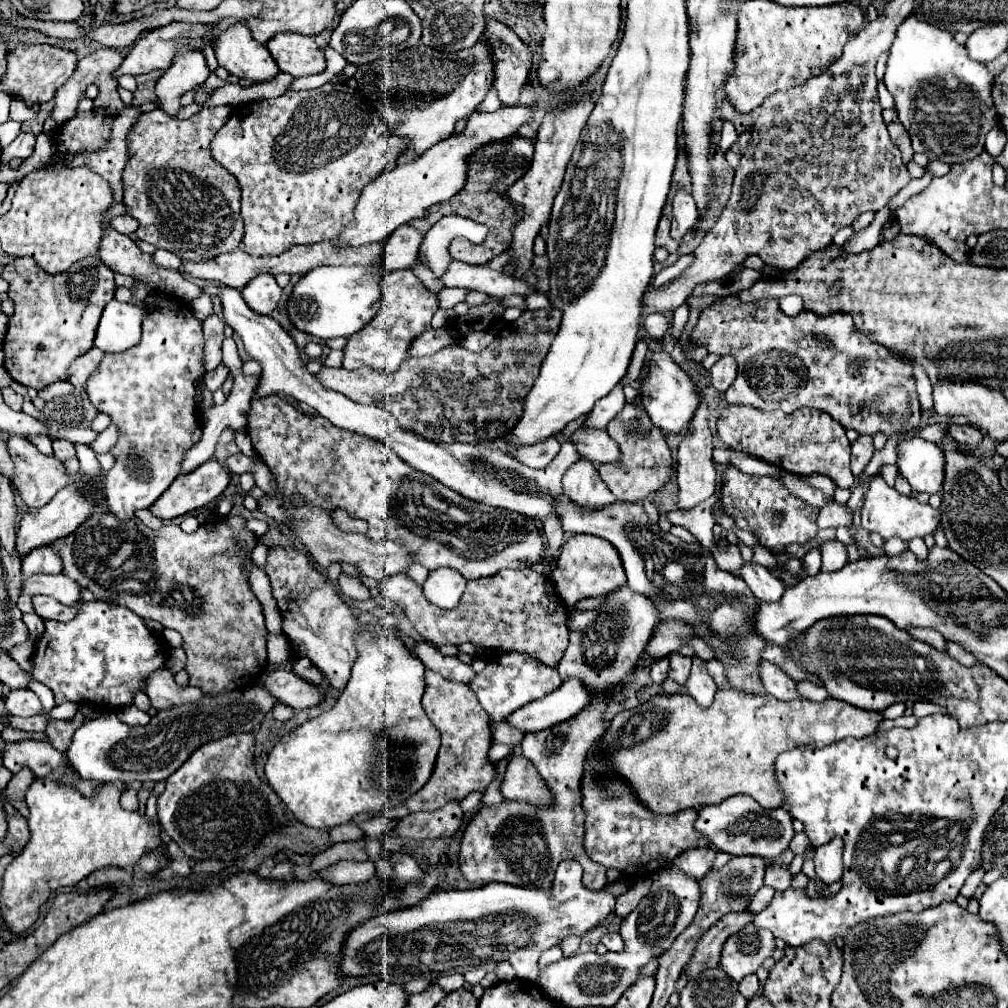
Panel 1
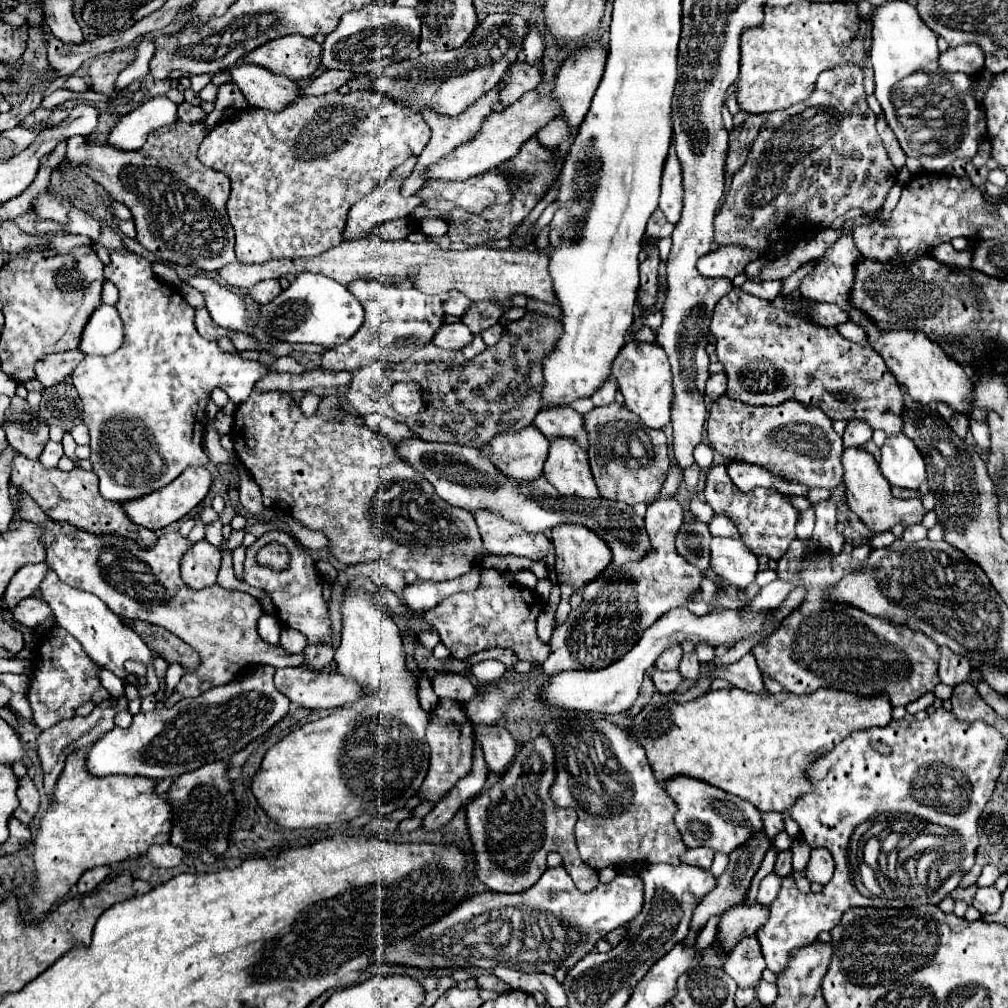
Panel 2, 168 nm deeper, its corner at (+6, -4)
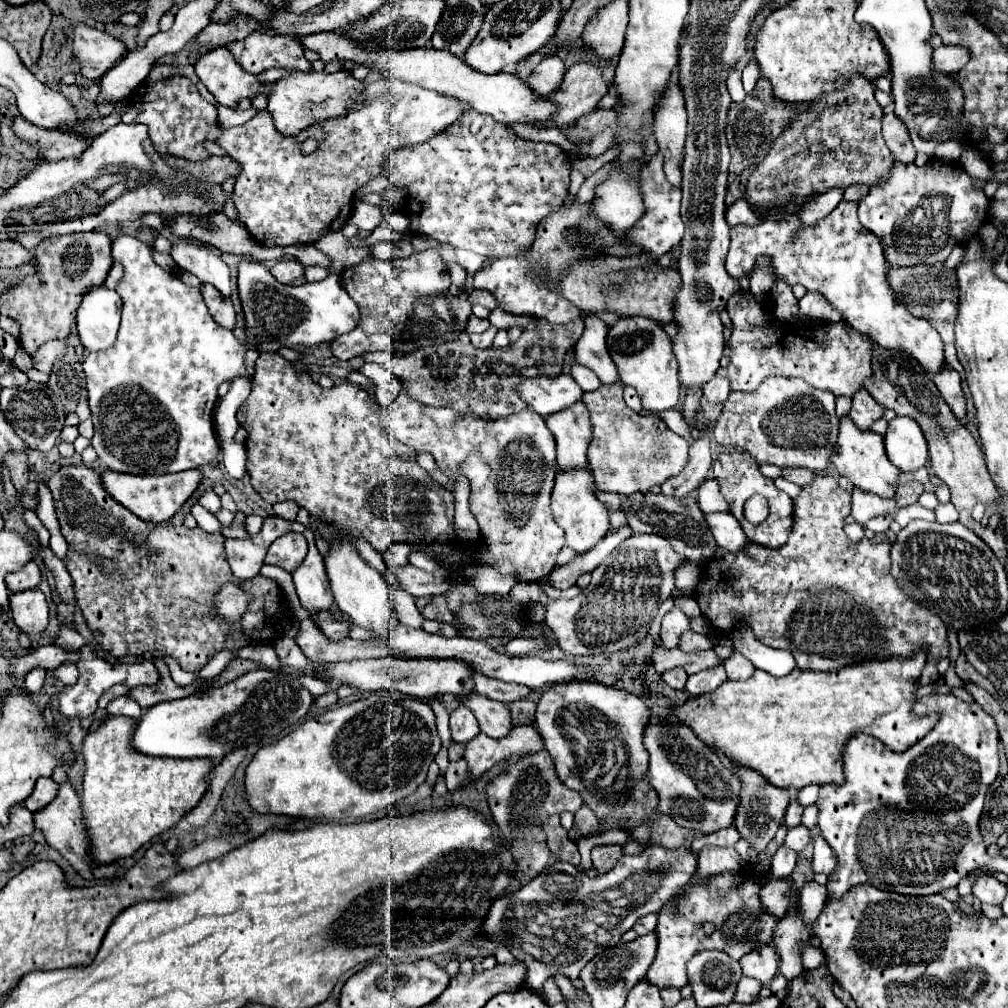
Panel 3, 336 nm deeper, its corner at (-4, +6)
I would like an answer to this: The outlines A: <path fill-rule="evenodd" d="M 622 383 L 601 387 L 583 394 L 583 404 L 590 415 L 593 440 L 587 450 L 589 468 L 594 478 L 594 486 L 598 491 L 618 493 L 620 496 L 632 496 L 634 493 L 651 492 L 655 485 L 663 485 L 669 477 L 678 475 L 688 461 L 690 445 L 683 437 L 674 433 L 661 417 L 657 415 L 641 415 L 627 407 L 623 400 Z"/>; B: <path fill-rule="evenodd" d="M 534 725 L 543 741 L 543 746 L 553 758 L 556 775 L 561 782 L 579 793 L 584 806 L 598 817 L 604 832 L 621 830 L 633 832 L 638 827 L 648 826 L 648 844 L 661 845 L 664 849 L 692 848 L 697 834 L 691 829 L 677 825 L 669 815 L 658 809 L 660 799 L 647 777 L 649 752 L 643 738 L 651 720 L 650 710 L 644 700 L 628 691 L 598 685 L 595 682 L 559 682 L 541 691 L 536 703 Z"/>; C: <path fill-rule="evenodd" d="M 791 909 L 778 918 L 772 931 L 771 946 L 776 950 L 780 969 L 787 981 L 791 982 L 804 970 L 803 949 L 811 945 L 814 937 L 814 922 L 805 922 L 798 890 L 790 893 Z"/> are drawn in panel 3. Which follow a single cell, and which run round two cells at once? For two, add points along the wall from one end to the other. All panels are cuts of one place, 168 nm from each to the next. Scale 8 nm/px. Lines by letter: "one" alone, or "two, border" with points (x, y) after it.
A: one
B: one
C: one

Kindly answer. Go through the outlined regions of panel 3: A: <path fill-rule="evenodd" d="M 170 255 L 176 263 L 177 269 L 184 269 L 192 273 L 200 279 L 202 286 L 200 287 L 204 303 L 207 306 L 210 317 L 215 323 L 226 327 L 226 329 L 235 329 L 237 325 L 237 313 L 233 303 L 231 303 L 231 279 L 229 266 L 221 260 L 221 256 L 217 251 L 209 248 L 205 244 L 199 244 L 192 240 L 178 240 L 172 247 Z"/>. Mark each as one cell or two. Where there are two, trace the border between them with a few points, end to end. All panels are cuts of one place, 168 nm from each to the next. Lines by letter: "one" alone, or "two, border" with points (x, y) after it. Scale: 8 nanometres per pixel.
A: two, border (202, 284), (211, 284), (225, 299), (229, 300)

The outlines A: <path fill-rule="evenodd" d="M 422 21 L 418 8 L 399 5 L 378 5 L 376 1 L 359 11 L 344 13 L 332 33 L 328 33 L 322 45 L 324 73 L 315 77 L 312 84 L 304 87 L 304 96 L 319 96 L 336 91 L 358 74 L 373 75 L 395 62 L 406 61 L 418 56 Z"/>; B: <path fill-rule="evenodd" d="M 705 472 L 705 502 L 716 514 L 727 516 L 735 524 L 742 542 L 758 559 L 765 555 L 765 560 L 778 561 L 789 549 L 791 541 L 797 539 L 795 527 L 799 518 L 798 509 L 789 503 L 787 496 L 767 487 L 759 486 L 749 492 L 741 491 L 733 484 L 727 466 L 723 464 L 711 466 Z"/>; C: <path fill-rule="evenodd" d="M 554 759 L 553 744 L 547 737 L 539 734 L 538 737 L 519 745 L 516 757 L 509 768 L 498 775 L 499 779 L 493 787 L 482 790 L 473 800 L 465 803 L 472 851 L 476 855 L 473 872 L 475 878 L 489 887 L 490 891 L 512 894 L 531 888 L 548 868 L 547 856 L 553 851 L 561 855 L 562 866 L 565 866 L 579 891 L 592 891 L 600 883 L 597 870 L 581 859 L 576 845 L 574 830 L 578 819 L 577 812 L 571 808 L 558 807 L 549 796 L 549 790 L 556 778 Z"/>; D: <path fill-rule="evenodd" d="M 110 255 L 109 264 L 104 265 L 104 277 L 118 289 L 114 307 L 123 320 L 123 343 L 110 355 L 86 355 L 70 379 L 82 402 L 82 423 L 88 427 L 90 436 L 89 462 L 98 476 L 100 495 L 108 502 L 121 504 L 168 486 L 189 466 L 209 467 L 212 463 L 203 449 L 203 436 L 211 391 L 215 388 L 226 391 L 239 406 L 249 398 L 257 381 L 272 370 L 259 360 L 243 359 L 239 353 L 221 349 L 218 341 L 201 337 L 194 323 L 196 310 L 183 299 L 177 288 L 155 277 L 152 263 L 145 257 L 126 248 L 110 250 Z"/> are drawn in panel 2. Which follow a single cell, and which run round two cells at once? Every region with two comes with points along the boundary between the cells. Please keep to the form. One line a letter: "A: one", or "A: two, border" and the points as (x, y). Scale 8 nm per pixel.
A: two, border (325, 70), (343, 69), (357, 74)
B: one
C: one
D: one

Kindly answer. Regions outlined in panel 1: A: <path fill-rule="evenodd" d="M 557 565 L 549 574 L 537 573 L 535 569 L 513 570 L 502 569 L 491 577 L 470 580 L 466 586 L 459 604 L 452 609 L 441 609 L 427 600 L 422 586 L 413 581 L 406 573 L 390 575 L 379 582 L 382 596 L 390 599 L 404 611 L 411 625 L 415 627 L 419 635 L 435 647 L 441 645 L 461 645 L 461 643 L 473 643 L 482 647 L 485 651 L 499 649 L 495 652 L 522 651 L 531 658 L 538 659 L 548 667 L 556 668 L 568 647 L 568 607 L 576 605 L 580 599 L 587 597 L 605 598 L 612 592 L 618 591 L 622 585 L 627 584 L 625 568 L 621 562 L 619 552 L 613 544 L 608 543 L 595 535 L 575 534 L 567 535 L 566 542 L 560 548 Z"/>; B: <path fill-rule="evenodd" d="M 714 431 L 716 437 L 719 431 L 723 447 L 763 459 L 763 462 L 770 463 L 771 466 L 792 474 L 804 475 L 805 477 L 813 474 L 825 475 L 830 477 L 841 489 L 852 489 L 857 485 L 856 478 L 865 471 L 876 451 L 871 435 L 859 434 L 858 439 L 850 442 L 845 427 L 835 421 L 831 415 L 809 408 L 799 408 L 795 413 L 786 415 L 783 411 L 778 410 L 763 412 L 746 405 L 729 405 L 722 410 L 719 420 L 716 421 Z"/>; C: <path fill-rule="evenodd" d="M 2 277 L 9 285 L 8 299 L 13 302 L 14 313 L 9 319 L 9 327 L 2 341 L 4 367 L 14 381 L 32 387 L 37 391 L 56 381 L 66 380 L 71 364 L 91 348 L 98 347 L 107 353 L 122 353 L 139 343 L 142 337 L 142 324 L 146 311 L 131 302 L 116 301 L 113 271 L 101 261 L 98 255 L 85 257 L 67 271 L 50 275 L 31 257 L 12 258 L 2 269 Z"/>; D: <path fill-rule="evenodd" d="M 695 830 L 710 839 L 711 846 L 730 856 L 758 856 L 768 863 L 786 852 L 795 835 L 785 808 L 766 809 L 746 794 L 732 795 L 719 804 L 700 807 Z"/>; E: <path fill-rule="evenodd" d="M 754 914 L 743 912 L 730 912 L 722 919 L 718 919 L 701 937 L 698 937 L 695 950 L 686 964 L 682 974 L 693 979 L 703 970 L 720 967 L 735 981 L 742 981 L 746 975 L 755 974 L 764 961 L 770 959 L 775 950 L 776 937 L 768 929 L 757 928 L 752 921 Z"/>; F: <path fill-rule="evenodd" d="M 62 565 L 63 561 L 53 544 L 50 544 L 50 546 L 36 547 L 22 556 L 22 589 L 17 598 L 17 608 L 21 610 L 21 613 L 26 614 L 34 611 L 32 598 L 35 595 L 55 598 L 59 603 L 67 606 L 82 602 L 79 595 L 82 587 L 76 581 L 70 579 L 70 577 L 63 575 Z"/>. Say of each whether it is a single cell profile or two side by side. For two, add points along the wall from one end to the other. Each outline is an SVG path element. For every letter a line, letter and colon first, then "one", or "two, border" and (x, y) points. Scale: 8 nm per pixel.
A: two, border (549, 574), (555, 592), (561, 601), (568, 606)
B: two, border (851, 442), (849, 466), (855, 478)
C: two, border (114, 298), (104, 307), (100, 314), (93, 339), (94, 345)
D: one
E: two, border (751, 922), (734, 932), (723, 943), (718, 965)
F: two, border (61, 572), (54, 574), (33, 573), (23, 579)

